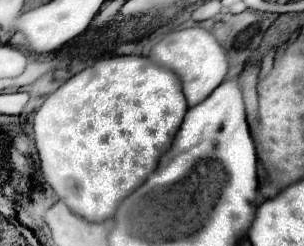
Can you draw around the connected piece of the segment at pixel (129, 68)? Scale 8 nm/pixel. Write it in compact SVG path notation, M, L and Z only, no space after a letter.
M145 56L103 58L49 94L35 114L41 172L77 216L103 222L157 168L185 112L179 76L169 68Z

